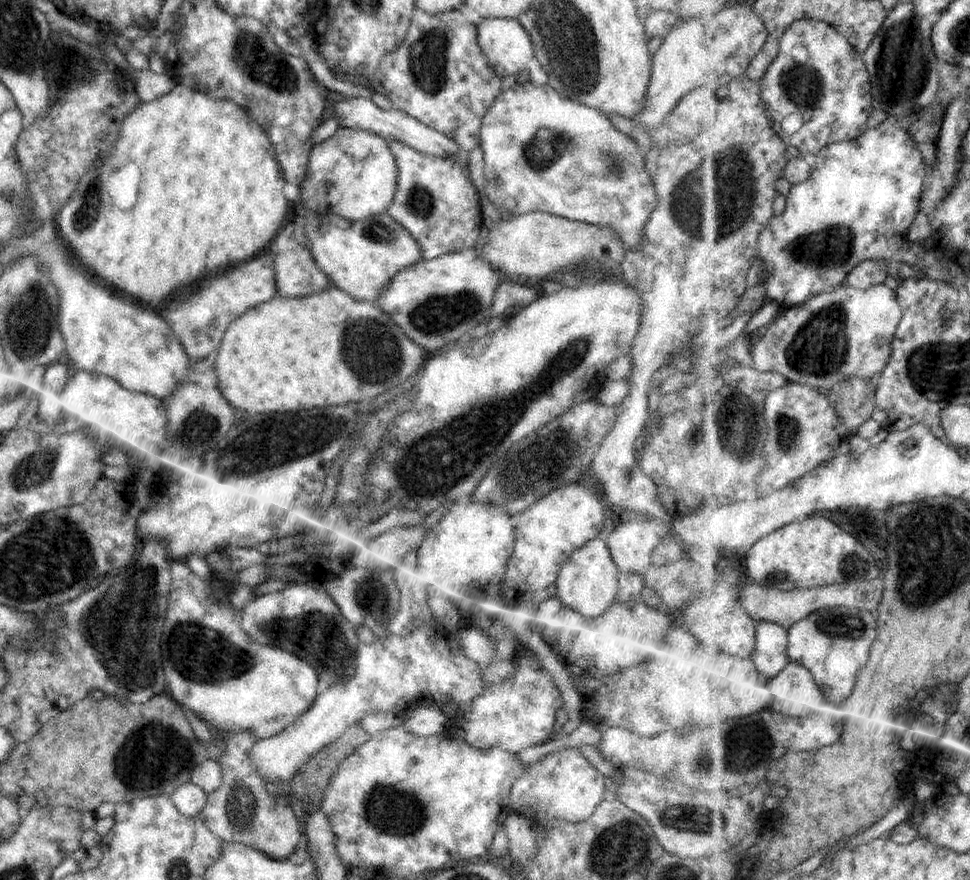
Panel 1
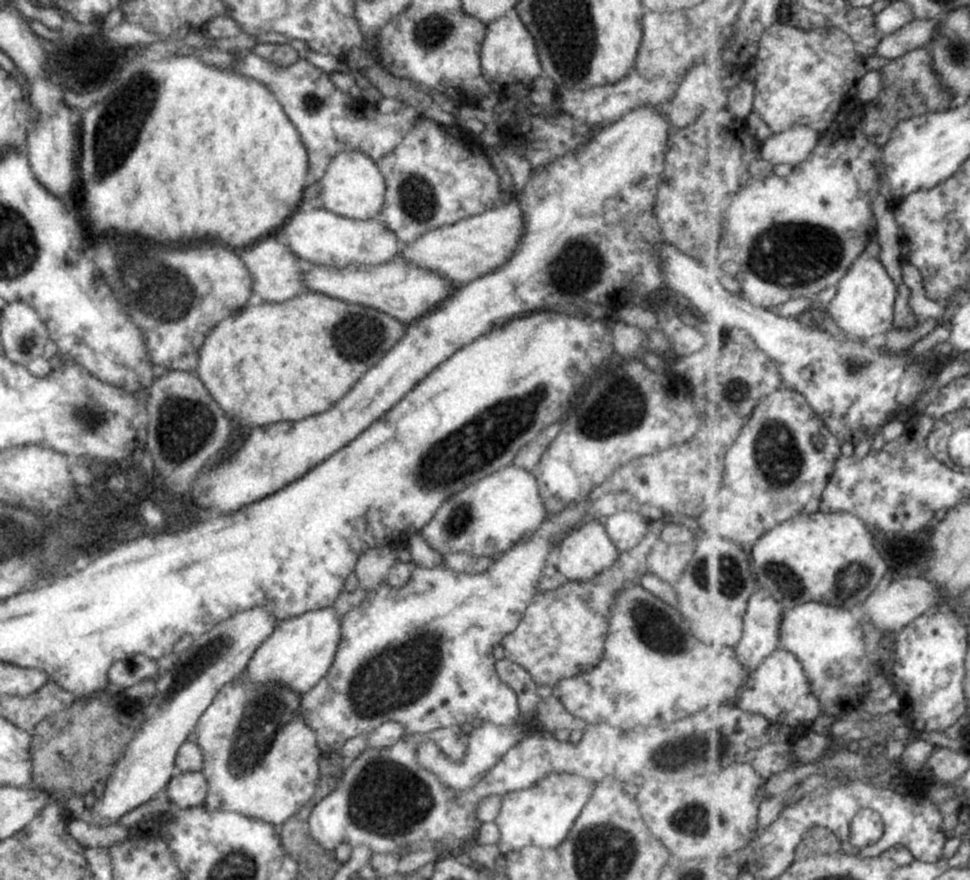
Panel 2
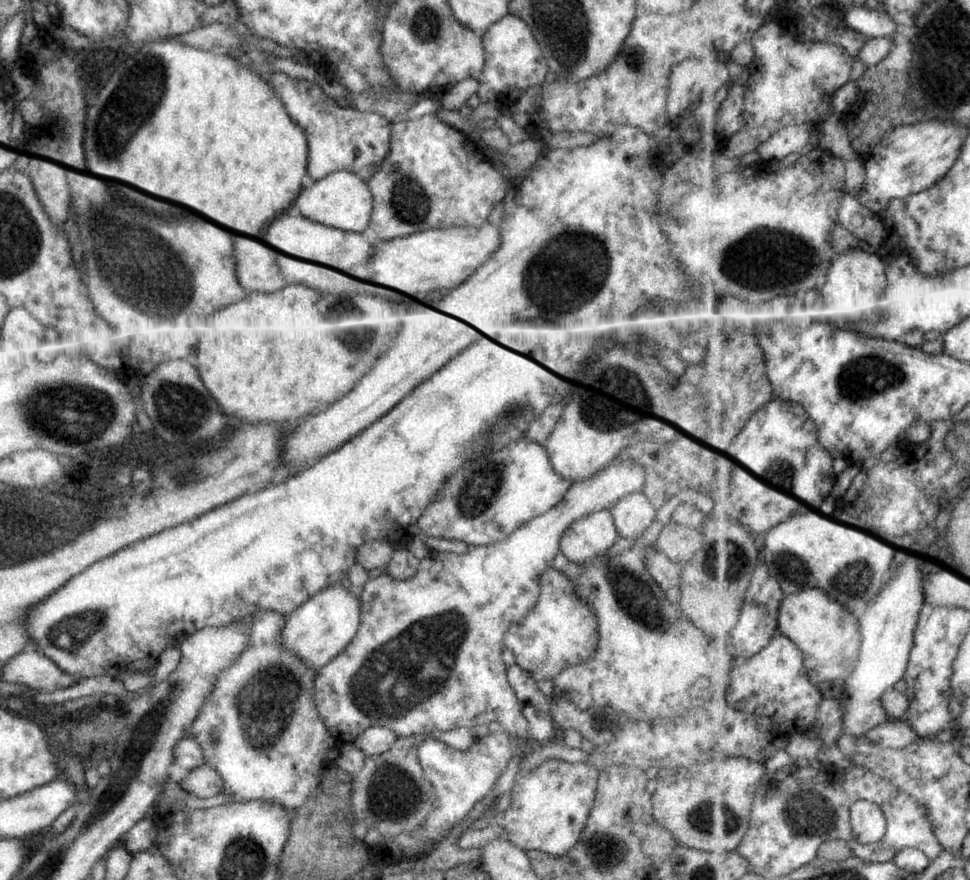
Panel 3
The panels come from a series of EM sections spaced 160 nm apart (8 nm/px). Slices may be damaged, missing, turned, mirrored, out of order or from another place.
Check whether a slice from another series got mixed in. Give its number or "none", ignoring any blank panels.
none

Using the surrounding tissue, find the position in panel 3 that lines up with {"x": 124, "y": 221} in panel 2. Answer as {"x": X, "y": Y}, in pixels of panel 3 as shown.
{"x": 125, "y": 211}

